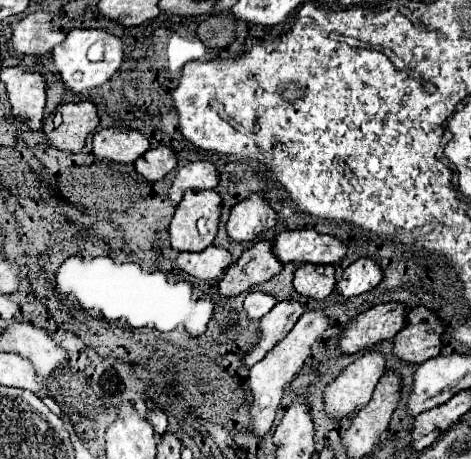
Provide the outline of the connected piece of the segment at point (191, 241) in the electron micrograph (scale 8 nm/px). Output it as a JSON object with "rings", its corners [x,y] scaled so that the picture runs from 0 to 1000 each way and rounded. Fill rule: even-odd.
{"rings":[[[395,416],[361,486],[365,538],[374,547],[433,547],[463,508],[467,460],[471,425],[463,416]],[[425,473],[442,473],[442,512],[425,512],[416,499]]]}

